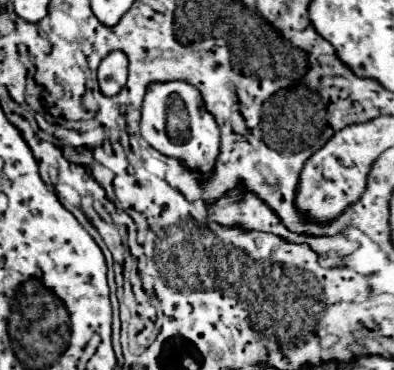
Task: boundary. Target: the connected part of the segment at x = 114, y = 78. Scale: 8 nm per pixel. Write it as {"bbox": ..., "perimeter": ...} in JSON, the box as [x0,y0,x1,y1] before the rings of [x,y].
{"bbox":[99,52,127,96],"perimeter":[[[111,52],[99,64],[99,88],[105,96],[115,96],[127,82],[127,56]]]}

